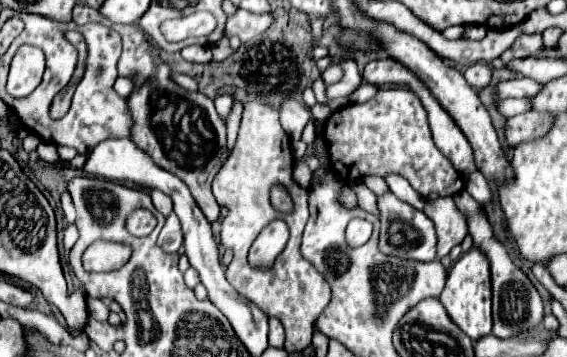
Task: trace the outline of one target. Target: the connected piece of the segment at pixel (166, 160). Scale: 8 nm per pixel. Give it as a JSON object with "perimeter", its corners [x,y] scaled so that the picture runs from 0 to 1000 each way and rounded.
{"perimeter":[[[194,70],[194,76],[212,92],[215,120],[219,120],[219,137],[215,137],[215,154],[212,154],[212,171],[208,171],[208,204],[236,216],[236,227],[240,227],[240,244],[236,244],[233,266],[226,272],[229,317],[233,317],[233,333],[236,333],[236,356],[233,356],[233,378],[229,378],[233,395],[247,417],[265,429],[265,440],[272,445],[272,457],[279,468],[303,479],[303,490],[314,490],[314,501],[321,501],[332,518],[342,563],[349,569],[349,580],[356,585],[356,597],[363,602],[363,613],[370,625],[384,619],[388,574],[381,569],[370,518],[374,518],[377,490],[384,485],[384,473],[392,468],[392,457],[402,440],[402,406],[399,406],[399,345],[384,322],[377,283],[353,255],[328,255],[328,249],[314,244],[310,232],[303,232],[296,182],[286,176],[286,165],[279,160],[279,137],[268,132],[254,109],[254,92],[240,70]]]}

